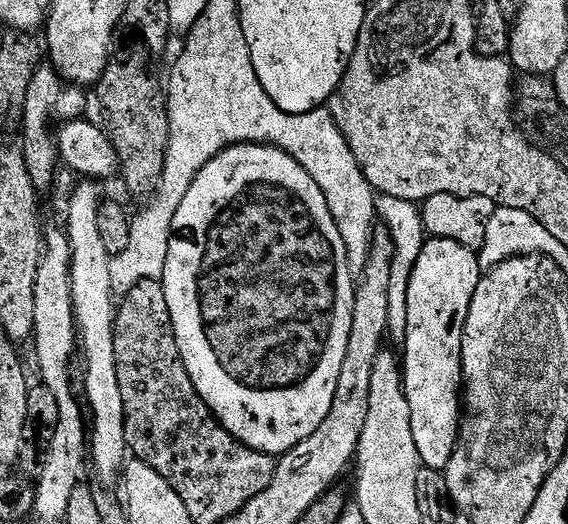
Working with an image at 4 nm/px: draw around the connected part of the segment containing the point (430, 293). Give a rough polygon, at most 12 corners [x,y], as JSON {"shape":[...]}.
{"shape":[[427,237],[400,354],[421,465],[445,471],[464,402],[475,251]]}

